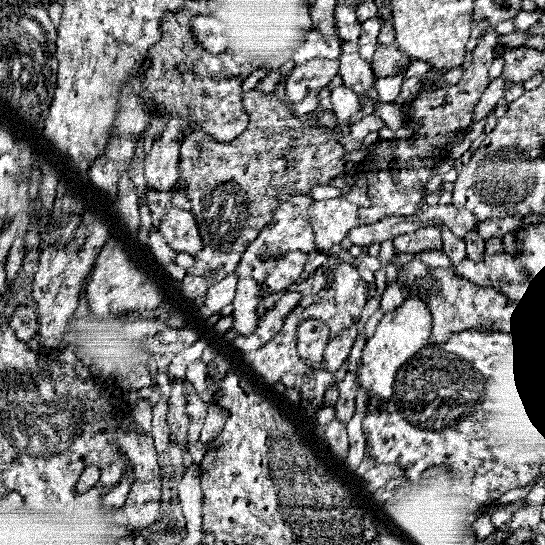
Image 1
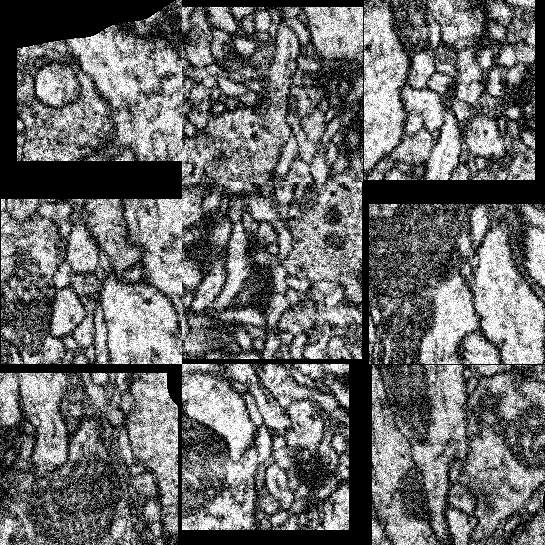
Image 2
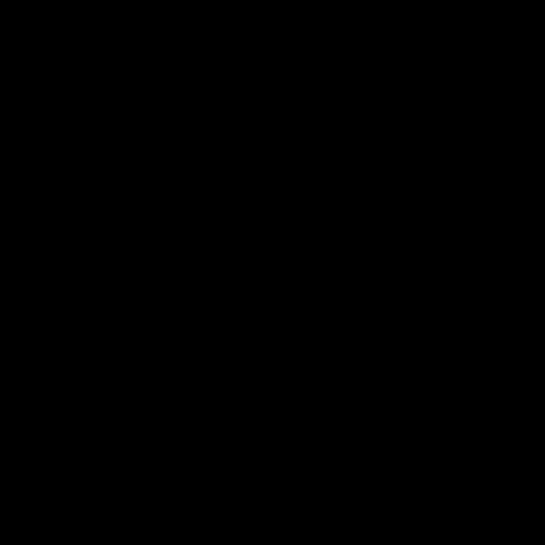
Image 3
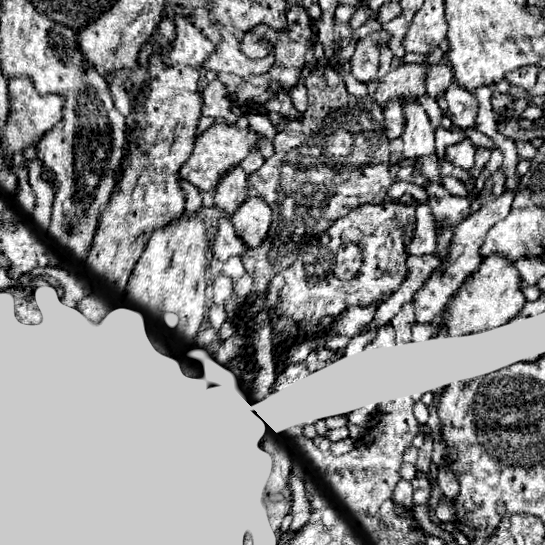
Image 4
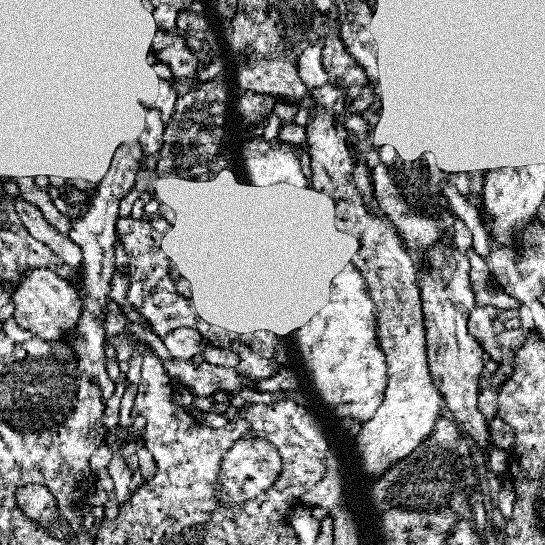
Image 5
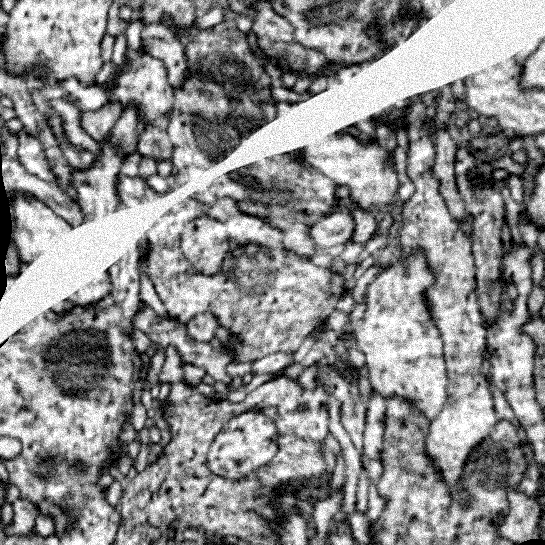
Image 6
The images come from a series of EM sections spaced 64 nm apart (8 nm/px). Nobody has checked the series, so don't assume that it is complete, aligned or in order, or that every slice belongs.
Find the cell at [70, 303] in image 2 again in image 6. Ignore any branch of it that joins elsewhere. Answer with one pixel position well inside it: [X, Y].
[335, 231]

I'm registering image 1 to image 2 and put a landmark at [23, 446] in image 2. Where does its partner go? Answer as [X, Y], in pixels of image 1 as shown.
[80, 355]

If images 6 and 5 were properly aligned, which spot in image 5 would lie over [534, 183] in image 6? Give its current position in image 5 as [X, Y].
[467, 200]

